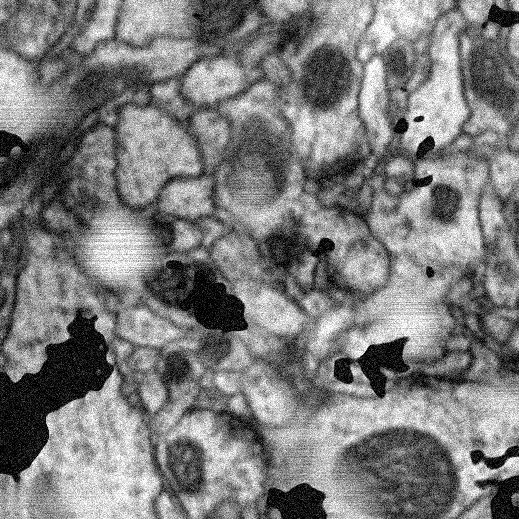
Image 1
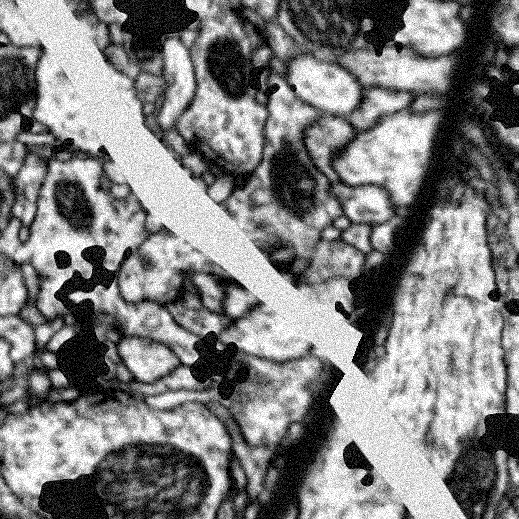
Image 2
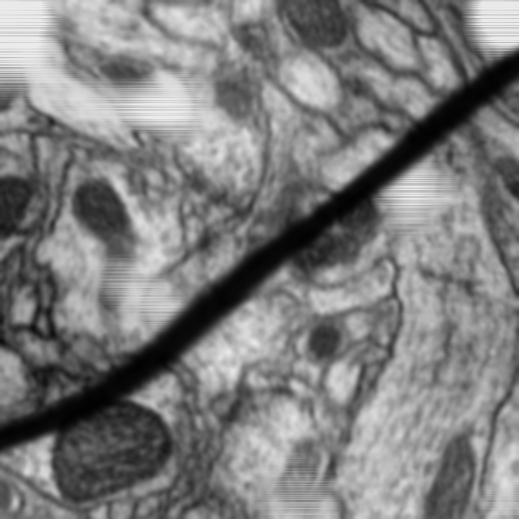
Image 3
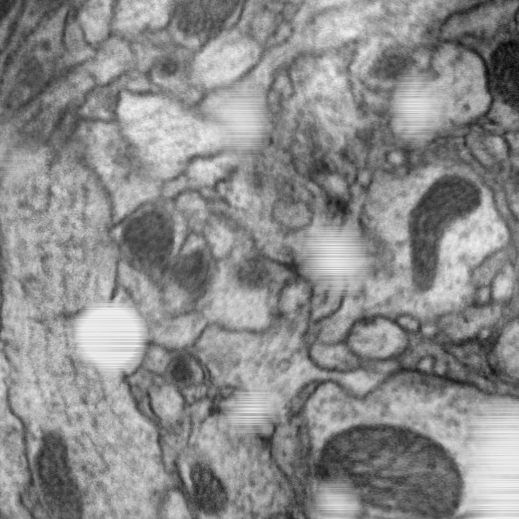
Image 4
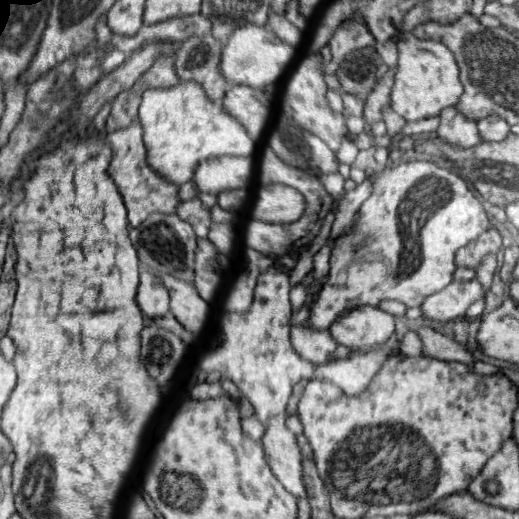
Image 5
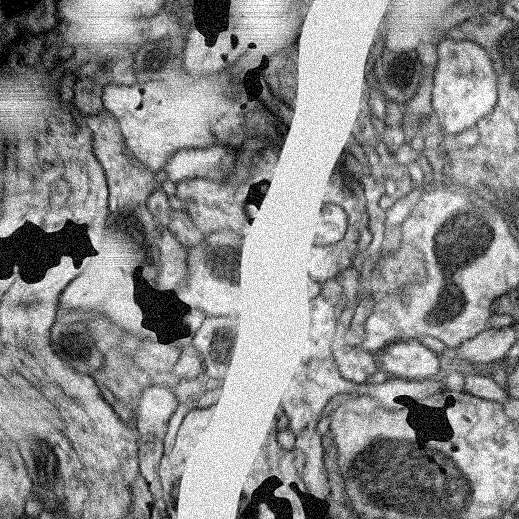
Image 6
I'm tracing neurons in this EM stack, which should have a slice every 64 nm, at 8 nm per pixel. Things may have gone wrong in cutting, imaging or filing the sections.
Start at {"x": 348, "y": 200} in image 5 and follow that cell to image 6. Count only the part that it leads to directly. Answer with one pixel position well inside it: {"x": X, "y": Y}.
{"x": 399, "y": 213}

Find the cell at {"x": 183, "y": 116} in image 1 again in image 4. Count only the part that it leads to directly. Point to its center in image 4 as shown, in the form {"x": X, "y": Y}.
{"x": 170, "y": 78}

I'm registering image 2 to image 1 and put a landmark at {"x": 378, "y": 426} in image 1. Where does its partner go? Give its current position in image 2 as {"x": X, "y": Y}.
{"x": 161, "y": 436}

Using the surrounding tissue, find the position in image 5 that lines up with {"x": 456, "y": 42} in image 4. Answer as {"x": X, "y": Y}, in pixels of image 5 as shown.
{"x": 421, "y": 31}

